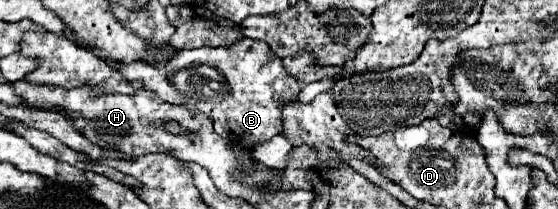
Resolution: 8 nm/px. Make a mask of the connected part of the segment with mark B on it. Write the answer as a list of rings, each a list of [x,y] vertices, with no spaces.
[[[242,38],[238,40],[238,44],[230,44],[222,48],[204,46],[194,50],[180,50],[176,52],[174,60],[170,60],[162,68],[152,68],[142,62],[114,64],[114,68],[120,70],[122,76],[126,76],[126,80],[142,80],[146,90],[156,92],[164,102],[186,106],[192,114],[202,112],[210,116],[214,122],[214,130],[222,138],[232,140],[242,148],[254,148],[256,144],[268,142],[272,136],[282,134],[282,106],[286,104],[286,100],[290,100],[290,96],[298,96],[300,92],[298,80],[294,80],[294,76],[286,72],[286,68],[282,66],[282,60],[270,52],[270,46],[262,40],[250,40],[250,38]]]

